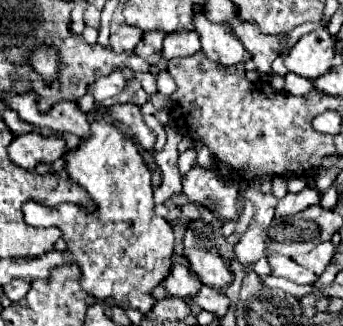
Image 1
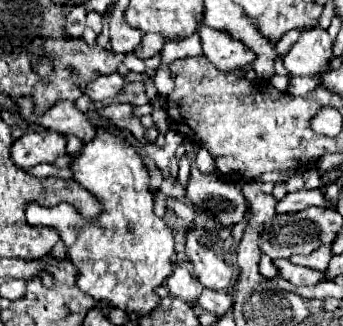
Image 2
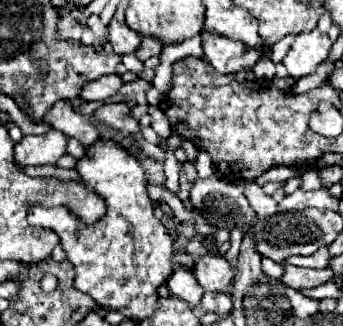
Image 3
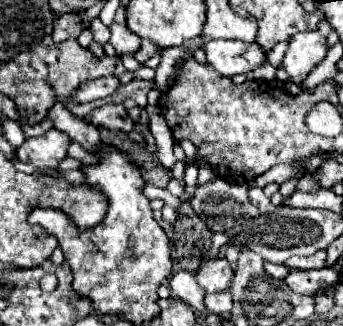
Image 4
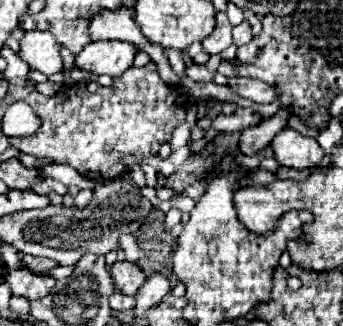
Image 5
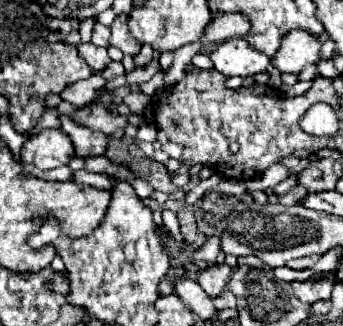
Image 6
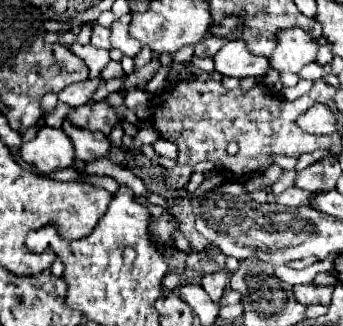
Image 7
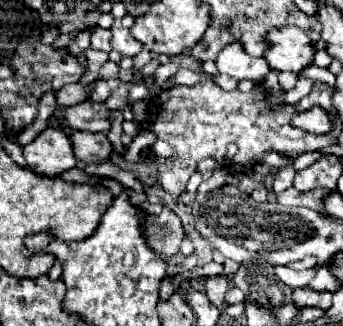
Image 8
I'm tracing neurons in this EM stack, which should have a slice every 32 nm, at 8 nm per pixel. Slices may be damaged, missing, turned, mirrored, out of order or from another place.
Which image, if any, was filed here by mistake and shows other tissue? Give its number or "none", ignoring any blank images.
none

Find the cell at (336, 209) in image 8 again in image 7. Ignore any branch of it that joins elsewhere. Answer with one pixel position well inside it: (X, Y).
(342, 207)

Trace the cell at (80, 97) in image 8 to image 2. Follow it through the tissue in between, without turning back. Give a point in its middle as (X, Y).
(108, 86)

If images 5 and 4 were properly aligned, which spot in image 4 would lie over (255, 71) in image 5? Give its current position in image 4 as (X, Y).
(87, 71)

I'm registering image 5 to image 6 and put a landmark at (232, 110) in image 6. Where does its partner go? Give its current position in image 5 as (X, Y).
(110, 110)

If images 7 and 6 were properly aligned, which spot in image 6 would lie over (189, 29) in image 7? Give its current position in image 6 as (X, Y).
(189, 29)

